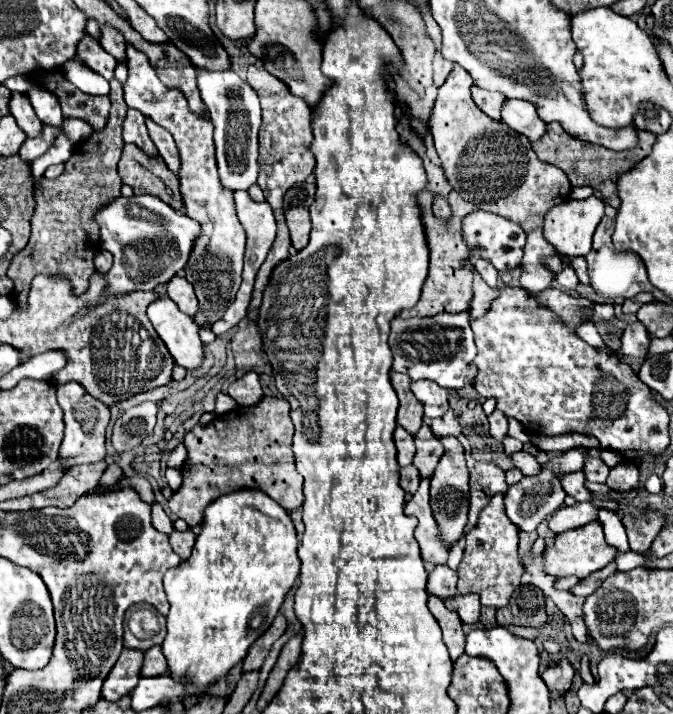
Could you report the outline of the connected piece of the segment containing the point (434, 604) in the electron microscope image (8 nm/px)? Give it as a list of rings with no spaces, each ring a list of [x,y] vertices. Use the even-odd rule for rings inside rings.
[[[428,596],[428,608],[442,628],[444,644],[448,646],[450,658],[456,660],[460,654],[464,654],[464,632],[462,632],[462,622],[458,612],[448,610],[444,606],[444,600],[438,596]]]

